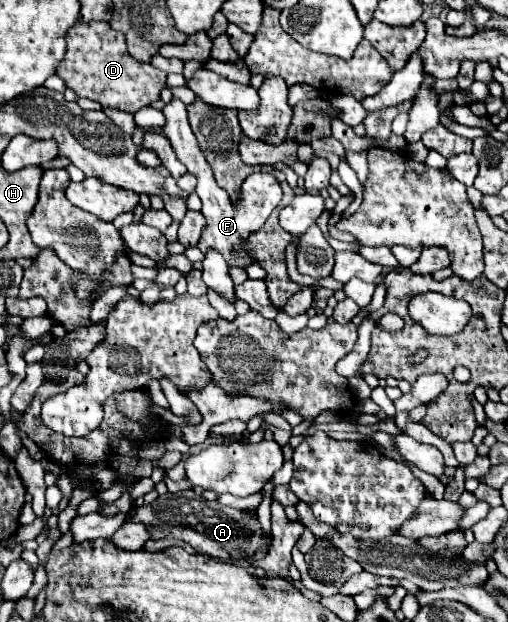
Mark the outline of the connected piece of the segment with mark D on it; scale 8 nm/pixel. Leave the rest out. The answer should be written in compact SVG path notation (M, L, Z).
M76 23L68 29L66 43L66 57L58 63L56 75L78 97L86 97L98 101L102 107L116 107L126 113L136 113L160 99L160 91L166 87L166 73L150 63L140 63L130 57L124 35L114 31L108 23Z

